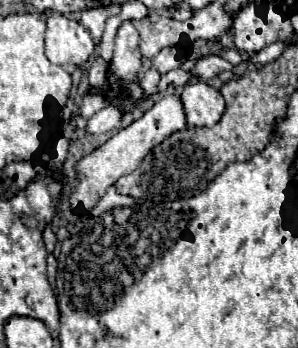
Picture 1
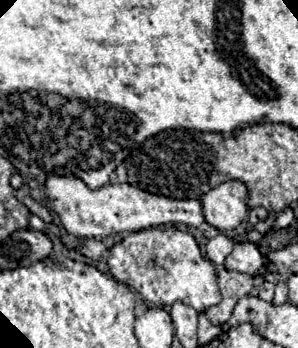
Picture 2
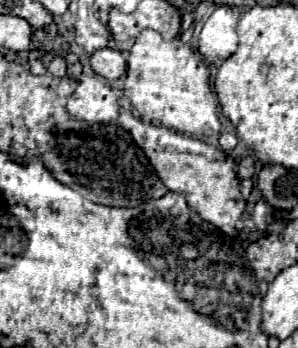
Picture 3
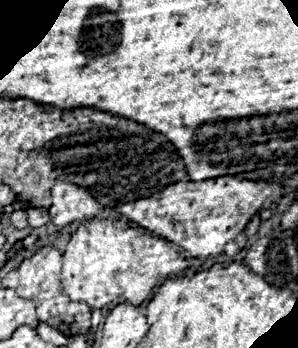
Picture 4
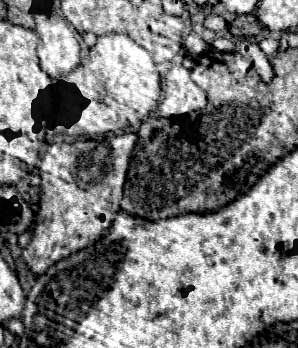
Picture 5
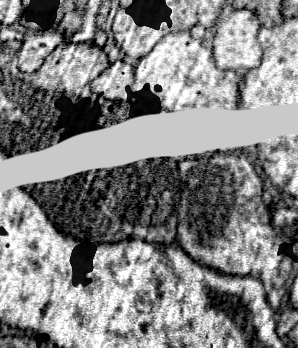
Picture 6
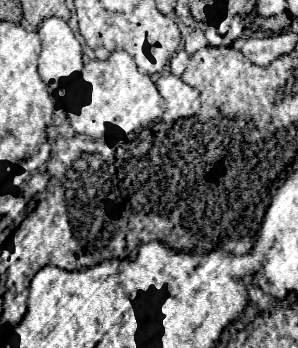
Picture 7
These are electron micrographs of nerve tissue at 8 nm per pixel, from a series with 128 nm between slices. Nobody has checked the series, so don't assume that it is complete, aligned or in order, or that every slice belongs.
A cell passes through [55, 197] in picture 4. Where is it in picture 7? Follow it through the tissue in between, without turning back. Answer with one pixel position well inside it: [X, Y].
[182, 101]

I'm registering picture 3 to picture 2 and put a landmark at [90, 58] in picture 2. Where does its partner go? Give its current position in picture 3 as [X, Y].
[122, 301]

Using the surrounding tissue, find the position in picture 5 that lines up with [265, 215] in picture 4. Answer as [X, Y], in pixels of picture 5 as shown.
[39, 229]

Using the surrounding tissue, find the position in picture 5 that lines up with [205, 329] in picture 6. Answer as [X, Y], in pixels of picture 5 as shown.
[97, 311]

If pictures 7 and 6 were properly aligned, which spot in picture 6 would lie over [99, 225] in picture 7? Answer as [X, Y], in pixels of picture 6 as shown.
[201, 235]

